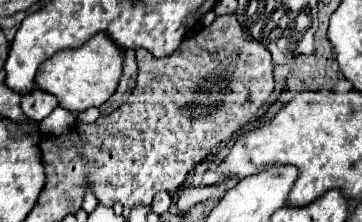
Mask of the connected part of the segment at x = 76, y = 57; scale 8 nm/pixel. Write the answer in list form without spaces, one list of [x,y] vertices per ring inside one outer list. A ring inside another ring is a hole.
[[[96,35],[88,43],[76,49],[62,49],[54,57],[46,59],[36,73],[36,87],[56,95],[60,107],[76,113],[86,111],[88,107],[100,107],[112,97],[122,77],[124,51],[110,43],[108,35]]]

